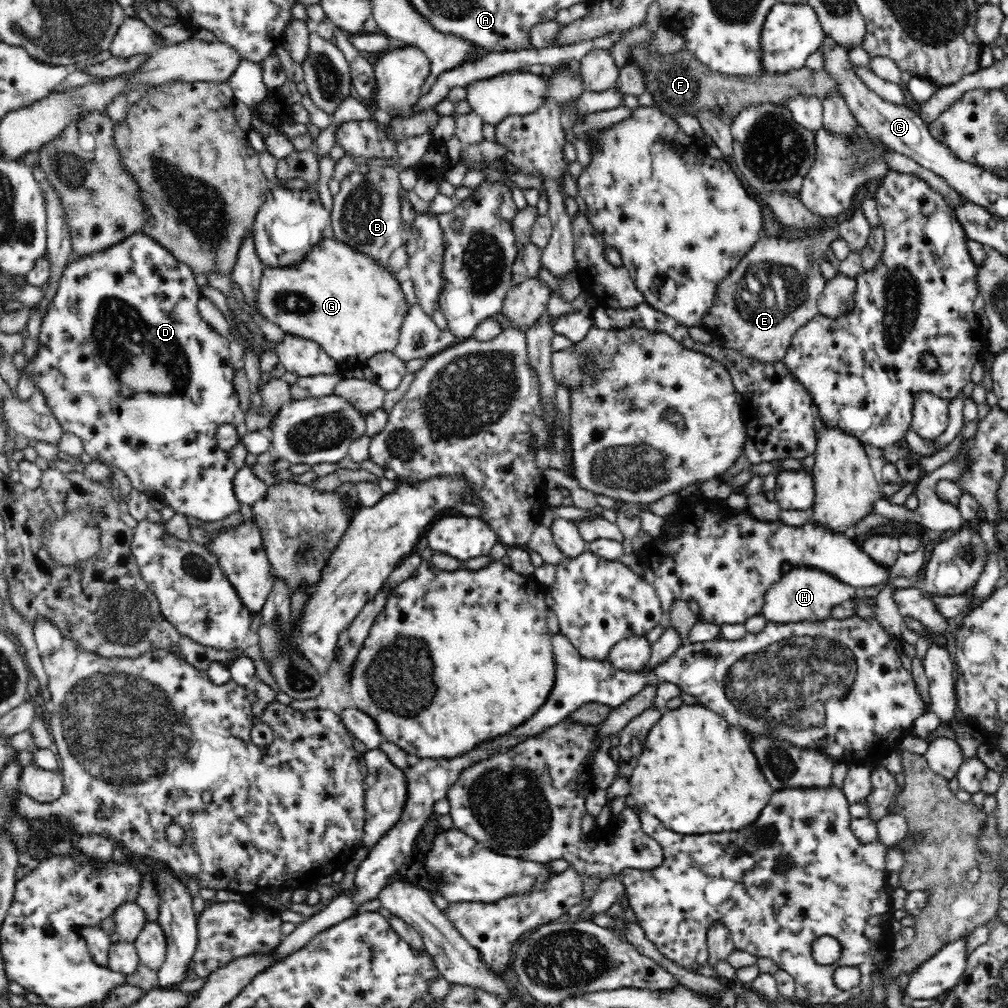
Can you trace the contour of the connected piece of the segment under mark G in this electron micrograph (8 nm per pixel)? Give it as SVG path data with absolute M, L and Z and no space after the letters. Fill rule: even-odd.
M324 238L310 250L310 254L306 254L306 258L303 259L298 266L268 266L263 268L263 276L261 277L258 290L259 313L268 321L272 322L272 324L276 324L276 326L282 328L285 333L315 342L324 352L327 352L335 361L338 361L343 369L362 368L367 358L373 357L376 353L385 353L395 349L399 341L402 322L404 322L409 312L408 301L406 301L402 287L400 287L401 282L396 279L396 276L388 267L388 265L376 261L376 259L370 257L370 255L357 251L352 248L351 245L338 242L334 238Z

